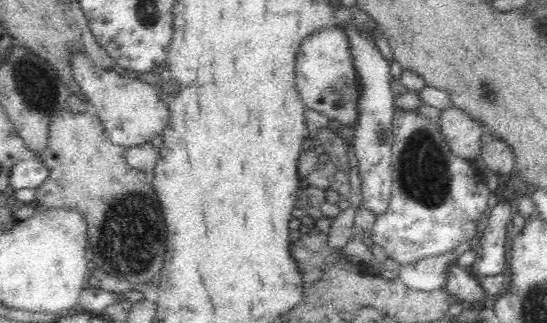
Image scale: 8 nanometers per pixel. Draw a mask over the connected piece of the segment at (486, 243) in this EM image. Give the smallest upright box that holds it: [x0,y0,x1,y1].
[469,203,513,277]

